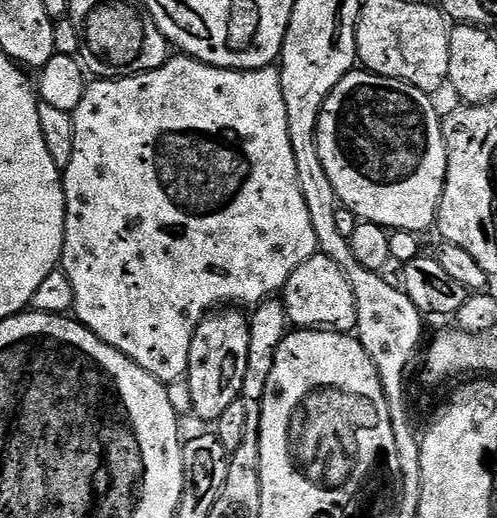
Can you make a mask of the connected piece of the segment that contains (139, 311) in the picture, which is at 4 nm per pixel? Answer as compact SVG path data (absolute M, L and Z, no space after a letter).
M187 54L173 55L162 66L137 76L124 76L120 80L93 79L85 87L78 106L72 111L74 122L74 158L70 158L70 166L62 170L64 177L64 197L66 198L66 226L64 227L64 254L62 257L62 271L66 278L70 278L70 286L74 286L74 316L80 323L86 325L102 342L114 346L126 358L130 358L142 370L150 373L155 380L167 386L177 383L187 373L188 359L190 358L190 342L204 321L204 317L221 306L244 306L252 304L259 306L265 300L275 297L283 289L284 283L306 262L311 256L317 255L318 249L314 238L314 222L310 222L310 210L306 210L306 198L302 198L302 190L298 186L298 166L294 166L294 150L290 146L290 126L286 118L286 98L282 98L282 82L280 69L276 66L255 68L252 72L241 72L238 68L216 68L213 64L204 64L201 60L193 60Z

